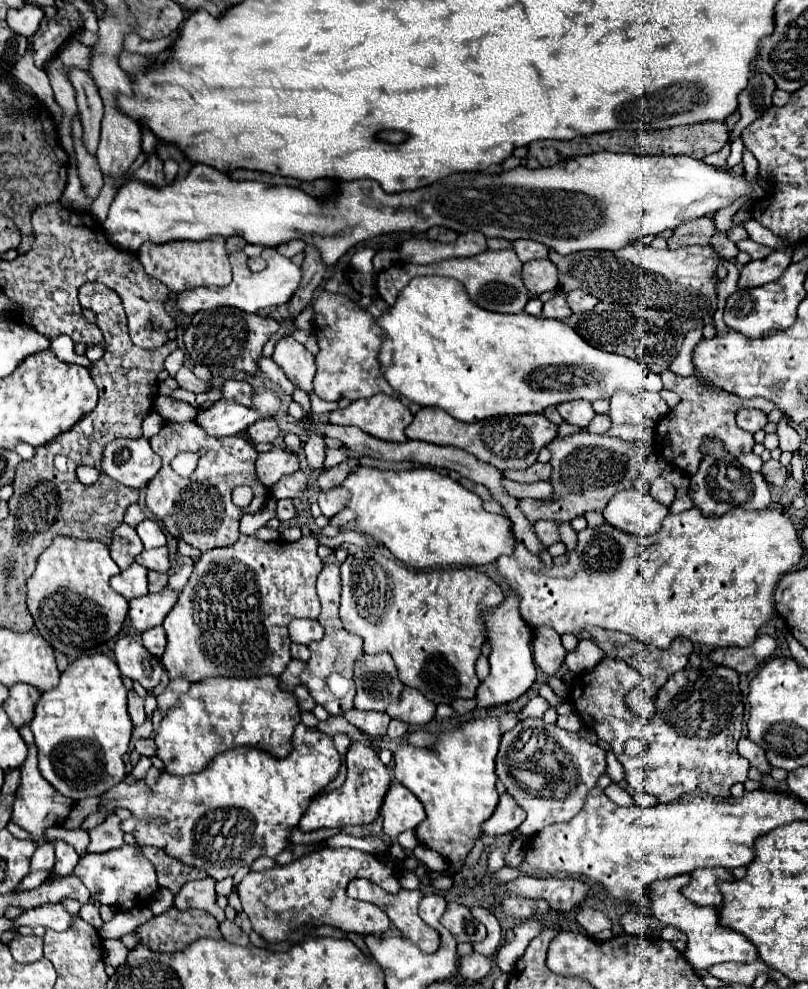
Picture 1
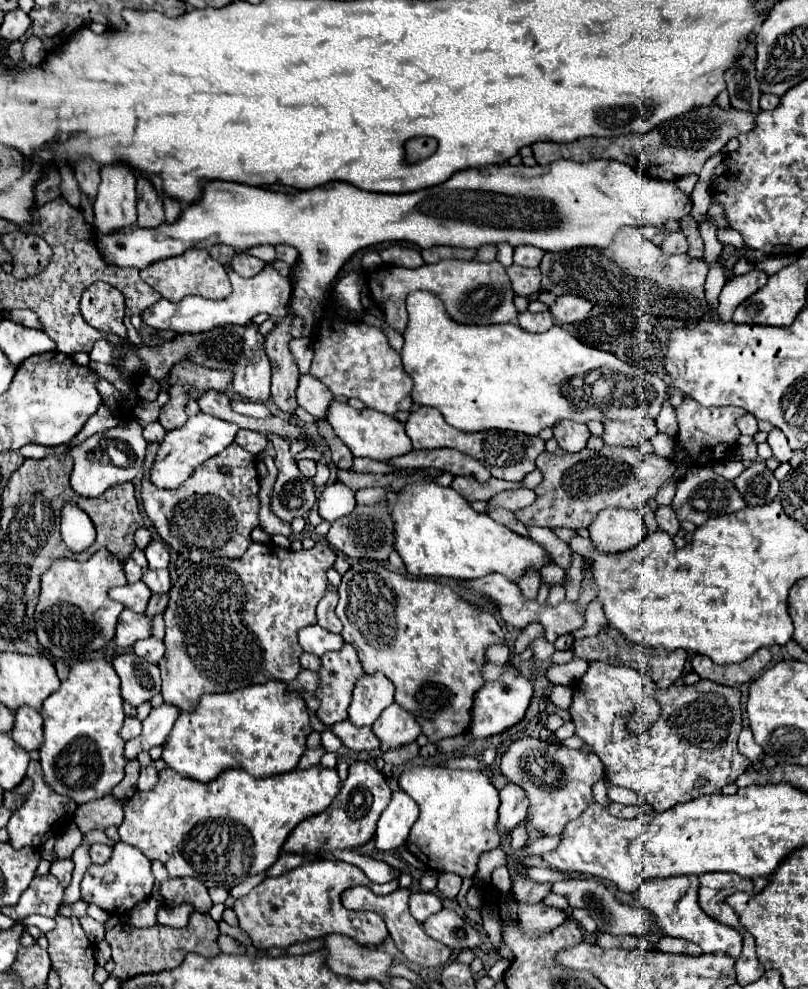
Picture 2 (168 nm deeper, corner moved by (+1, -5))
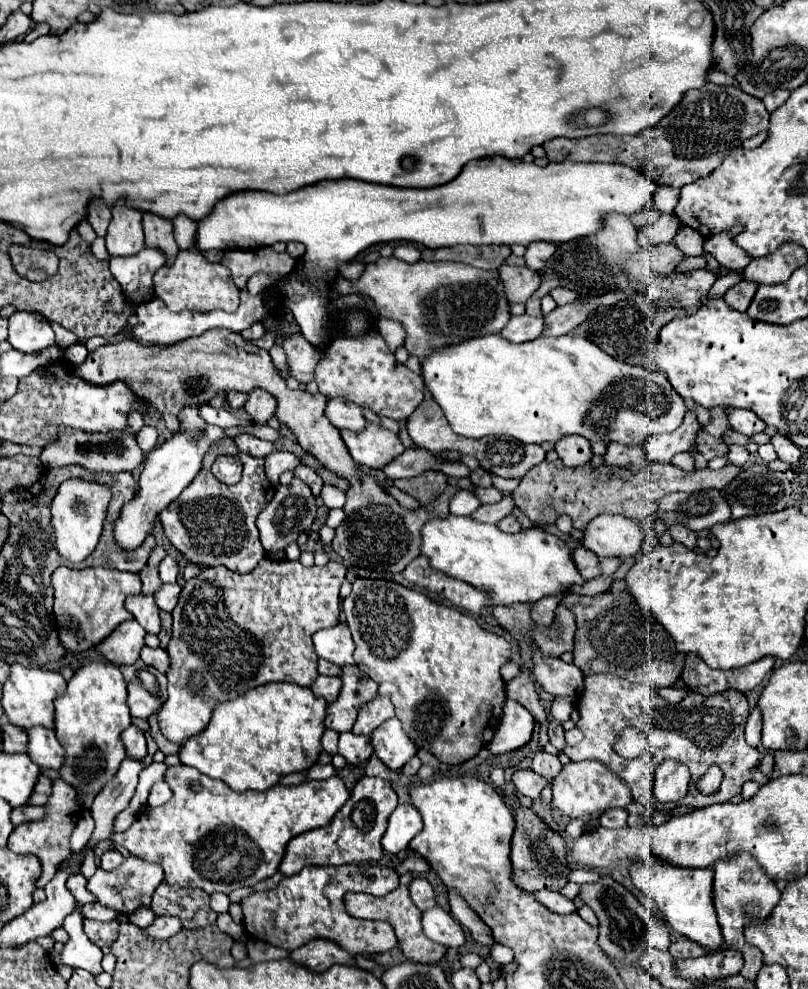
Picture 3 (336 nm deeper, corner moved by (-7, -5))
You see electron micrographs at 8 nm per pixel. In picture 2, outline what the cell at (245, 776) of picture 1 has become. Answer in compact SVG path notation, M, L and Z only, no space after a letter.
M312 766L308 770L292 770L270 778L254 778L244 770L226 770L212 784L202 784L174 772L172 768L158 770L158 784L150 792L136 792L124 800L124 820L118 827L120 841L134 846L150 860L166 866L174 878L196 878L206 888L234 888L252 874L266 872L280 856L282 844L298 822L324 812L340 792L340 778L336 770Z

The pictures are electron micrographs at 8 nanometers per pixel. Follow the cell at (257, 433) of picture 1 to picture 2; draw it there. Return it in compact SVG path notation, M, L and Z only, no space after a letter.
M238 430L236 444L238 444L238 446L242 446L244 450L248 450L250 454L258 456L258 454L266 448L268 438L266 438L266 436L260 436L258 432L252 432L252 430Z

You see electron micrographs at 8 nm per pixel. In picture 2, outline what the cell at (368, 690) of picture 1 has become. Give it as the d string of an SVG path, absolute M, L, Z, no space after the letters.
M376 672L372 676L362 676L354 688L352 704L348 708L348 718L356 726L372 726L376 718L394 702L394 686L390 680Z

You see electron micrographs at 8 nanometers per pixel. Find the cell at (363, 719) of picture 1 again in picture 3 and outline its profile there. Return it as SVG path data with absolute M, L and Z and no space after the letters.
M342 732L338 740L338 754L346 758L350 764L364 764L372 756L374 748L370 736L358 736L354 732Z

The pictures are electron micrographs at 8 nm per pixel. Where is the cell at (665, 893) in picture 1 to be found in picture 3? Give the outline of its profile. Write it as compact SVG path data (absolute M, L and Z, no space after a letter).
M644 860L630 864L632 882L654 900L670 928L696 944L702 944L708 952L724 950L724 938L712 906L712 870L710 868L672 868L670 864L658 864L658 860Z

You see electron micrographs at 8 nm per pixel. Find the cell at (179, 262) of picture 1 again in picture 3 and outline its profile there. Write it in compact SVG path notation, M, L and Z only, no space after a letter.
M196 248L192 250L180 250L174 264L162 266L154 274L154 292L158 298L166 302L166 306L174 312L180 310L224 310L224 312L236 312L238 308L238 288L232 282L230 270L224 264L214 264L204 258L204 254Z

